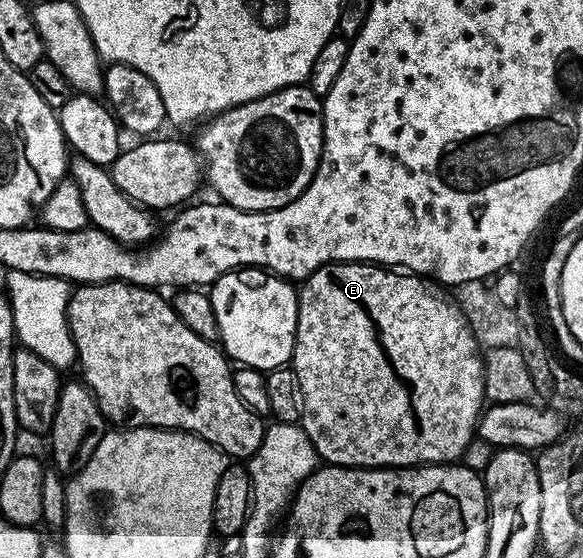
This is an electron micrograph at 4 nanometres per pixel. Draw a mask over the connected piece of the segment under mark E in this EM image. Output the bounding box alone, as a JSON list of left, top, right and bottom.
[292,263,487,469]

